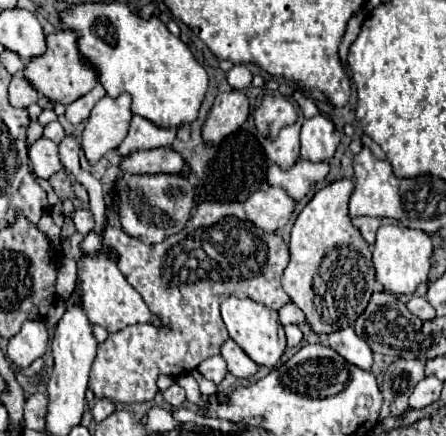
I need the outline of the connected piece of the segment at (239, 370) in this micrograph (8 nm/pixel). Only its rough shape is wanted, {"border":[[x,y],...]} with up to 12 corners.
{"border":[[227,339],[221,357],[237,379],[253,377],[259,365]]}

